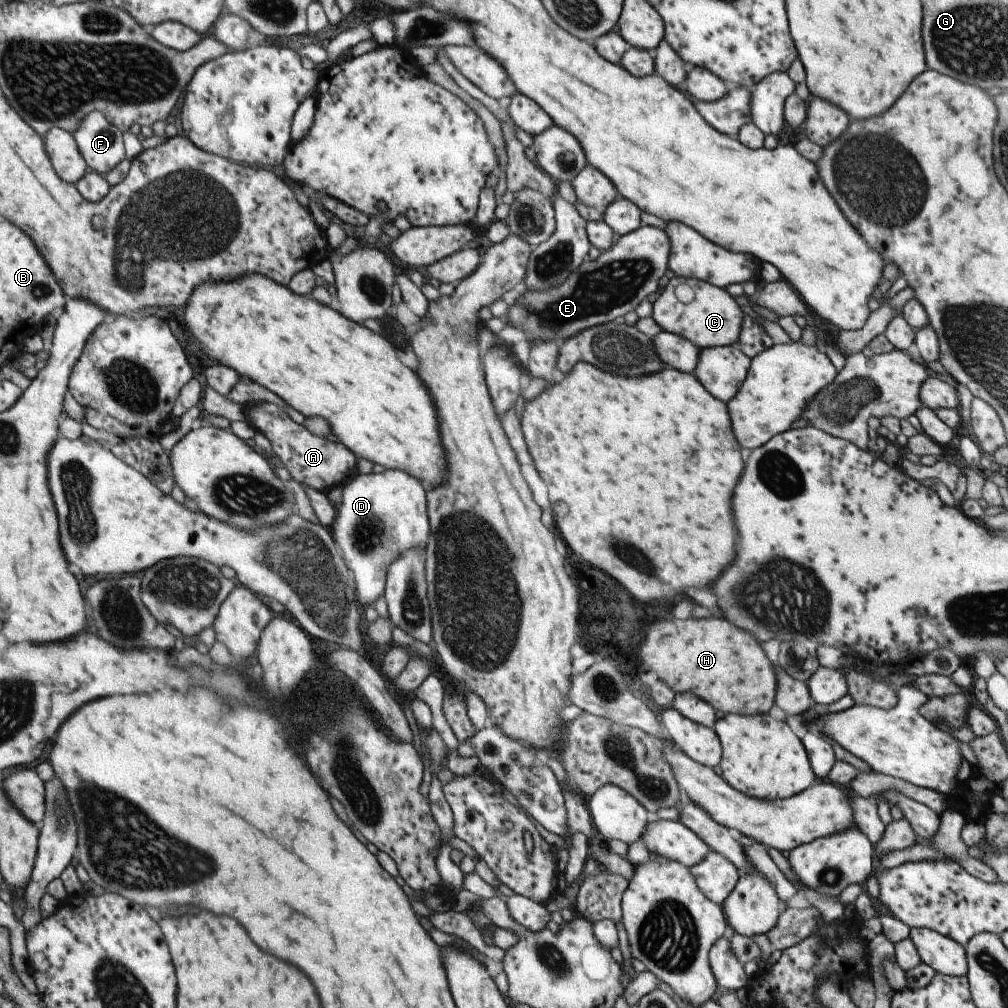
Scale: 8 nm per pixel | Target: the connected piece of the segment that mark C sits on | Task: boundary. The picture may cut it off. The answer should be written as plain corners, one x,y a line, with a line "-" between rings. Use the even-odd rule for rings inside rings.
672,277
663,281
656,300
652,303
651,318
661,331
676,334
698,349
724,347
735,344
743,313
725,289
694,278
-
679,288
691,292
691,302
679,300

